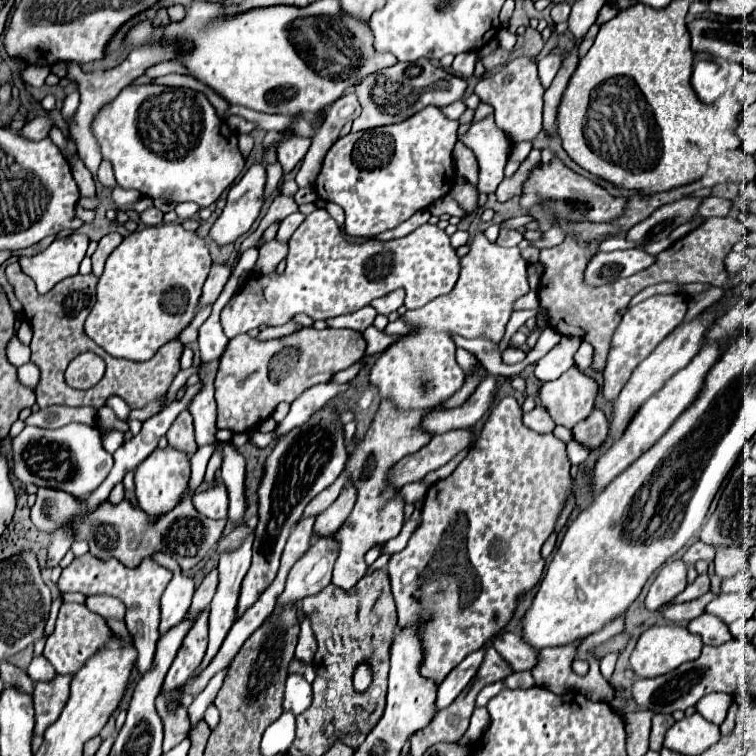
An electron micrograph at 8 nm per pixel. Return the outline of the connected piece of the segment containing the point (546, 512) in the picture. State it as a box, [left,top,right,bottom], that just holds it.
[388,397,572,685]

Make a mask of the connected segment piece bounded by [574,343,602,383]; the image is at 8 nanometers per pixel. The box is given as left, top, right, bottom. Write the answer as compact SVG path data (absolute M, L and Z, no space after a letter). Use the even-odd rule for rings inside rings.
M580 343L578 351L574 353L574 365L576 365L586 377L594 377L596 381L602 383L602 377L600 377L600 375L590 373L590 359L592 359L592 349L590 349L590 345L588 345L588 343Z

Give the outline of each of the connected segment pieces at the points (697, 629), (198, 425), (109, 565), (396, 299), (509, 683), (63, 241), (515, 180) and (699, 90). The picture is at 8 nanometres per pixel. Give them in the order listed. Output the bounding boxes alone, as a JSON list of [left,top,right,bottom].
[[688,613,734,645],[188,361,218,445],[58,553,172,675],[370,291,404,315],[504,671,536,689],[18,233,90,293],[495,149,540,203],[692,61,728,103]]

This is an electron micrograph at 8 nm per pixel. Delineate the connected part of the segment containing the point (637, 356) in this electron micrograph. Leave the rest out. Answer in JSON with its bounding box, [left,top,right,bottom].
[602,293,688,403]

